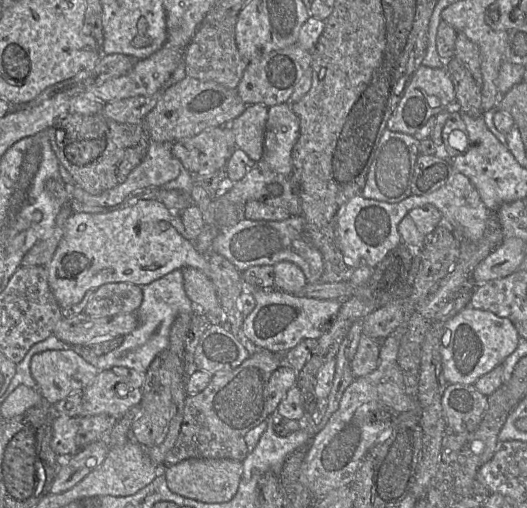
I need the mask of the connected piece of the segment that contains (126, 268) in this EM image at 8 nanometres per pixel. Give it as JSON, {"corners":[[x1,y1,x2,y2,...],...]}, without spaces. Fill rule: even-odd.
{"corners":[[139,199,123,208,105,213,74,212,65,222,64,235,51,261,45,266,51,291,63,308,79,303,86,292,107,283,130,282,139,286,165,276,166,274,193,267,210,278,210,264,205,255,199,253,194,242,183,237,172,225,175,213,163,203,152,199]]}

